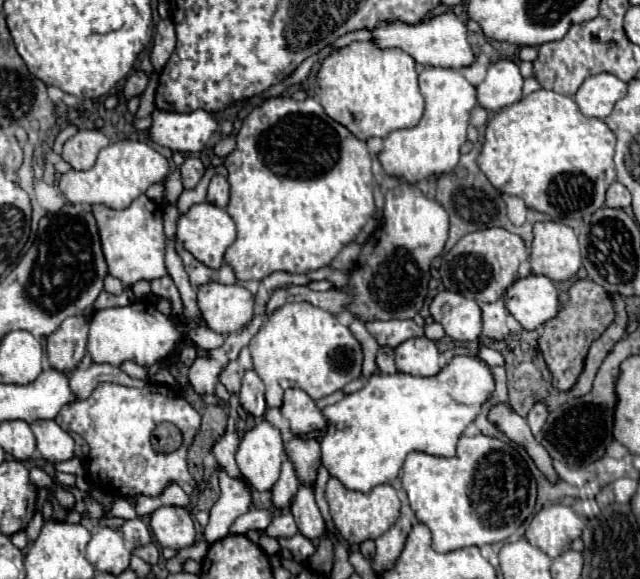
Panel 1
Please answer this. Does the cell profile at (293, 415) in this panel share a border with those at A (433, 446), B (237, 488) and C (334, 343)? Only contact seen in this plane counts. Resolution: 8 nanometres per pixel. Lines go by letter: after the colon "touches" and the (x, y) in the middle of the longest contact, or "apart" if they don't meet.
A: touches (326, 419)
B: apart
C: touches (300, 389)

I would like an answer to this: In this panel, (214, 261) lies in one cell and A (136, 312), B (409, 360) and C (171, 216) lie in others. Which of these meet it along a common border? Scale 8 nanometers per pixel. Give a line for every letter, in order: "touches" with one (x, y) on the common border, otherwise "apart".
A: apart
B: apart
C: touches (176, 226)

